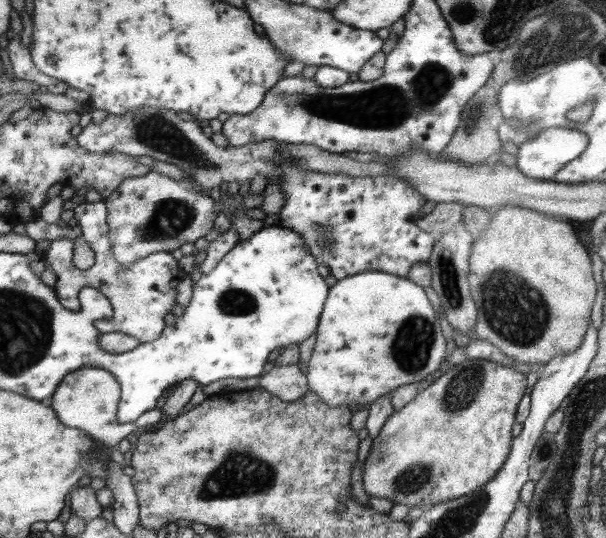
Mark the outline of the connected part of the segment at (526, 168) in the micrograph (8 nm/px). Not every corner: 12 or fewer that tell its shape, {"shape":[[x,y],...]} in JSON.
{"shape":[[549,127],[519,145],[517,169],[554,181],[580,157],[588,136],[578,127]]}

